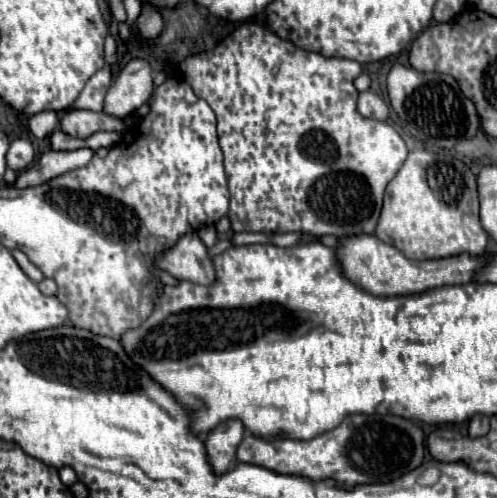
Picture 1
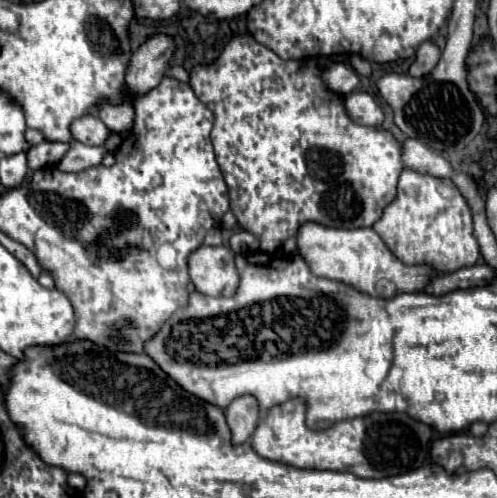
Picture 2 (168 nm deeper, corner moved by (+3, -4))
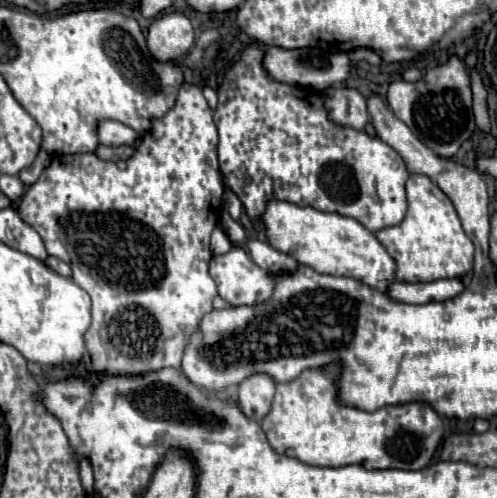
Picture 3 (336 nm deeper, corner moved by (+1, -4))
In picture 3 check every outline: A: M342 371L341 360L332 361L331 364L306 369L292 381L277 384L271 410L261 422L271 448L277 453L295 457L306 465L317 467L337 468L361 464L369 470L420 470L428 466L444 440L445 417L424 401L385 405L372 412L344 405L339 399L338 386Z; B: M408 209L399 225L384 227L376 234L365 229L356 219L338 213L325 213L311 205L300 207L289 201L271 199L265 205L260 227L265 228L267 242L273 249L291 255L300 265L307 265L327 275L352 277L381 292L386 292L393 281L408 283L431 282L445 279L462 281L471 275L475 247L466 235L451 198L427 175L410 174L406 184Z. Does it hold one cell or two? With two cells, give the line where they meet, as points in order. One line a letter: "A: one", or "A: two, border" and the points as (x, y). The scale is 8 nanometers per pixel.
A: one
B: two, border (376, 234), (378, 242), (394, 262), (394, 277), (396, 279)

